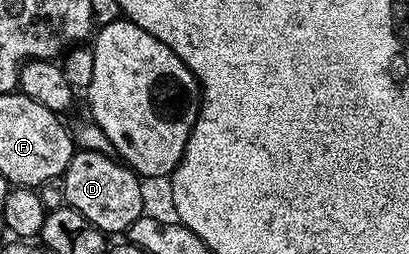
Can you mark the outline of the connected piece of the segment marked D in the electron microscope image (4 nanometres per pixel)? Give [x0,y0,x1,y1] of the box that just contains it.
[62,151,145,233]

